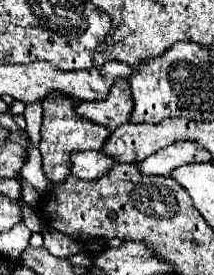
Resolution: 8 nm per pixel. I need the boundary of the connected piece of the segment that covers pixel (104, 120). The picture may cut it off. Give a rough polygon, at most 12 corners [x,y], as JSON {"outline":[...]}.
{"outline":[[118,80],[106,100],[74,112],[116,130],[132,112],[130,84]]}

